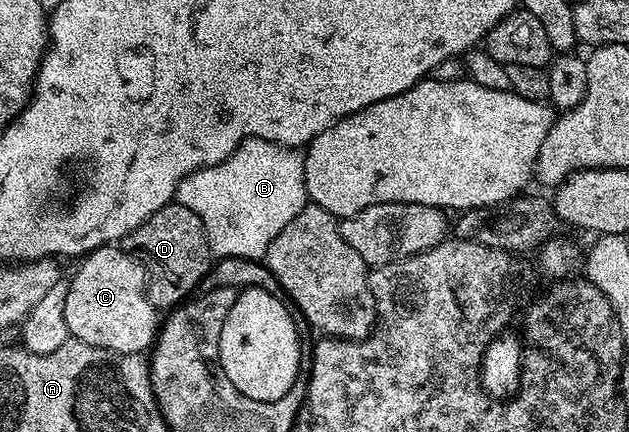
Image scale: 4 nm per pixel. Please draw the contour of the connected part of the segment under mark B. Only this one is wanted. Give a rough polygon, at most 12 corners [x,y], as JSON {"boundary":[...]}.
{"boundary":[[245,138],[178,182],[215,259],[265,259],[308,204],[301,149]]}

